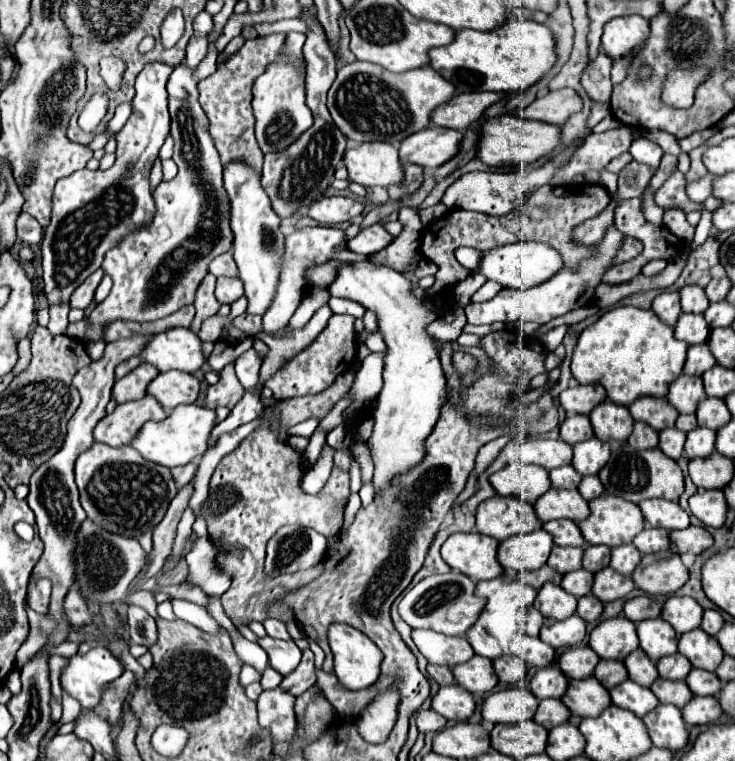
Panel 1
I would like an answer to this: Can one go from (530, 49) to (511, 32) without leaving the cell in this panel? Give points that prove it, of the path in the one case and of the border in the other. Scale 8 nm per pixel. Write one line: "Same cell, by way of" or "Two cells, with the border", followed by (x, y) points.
Same cell, by way of (518, 44)

